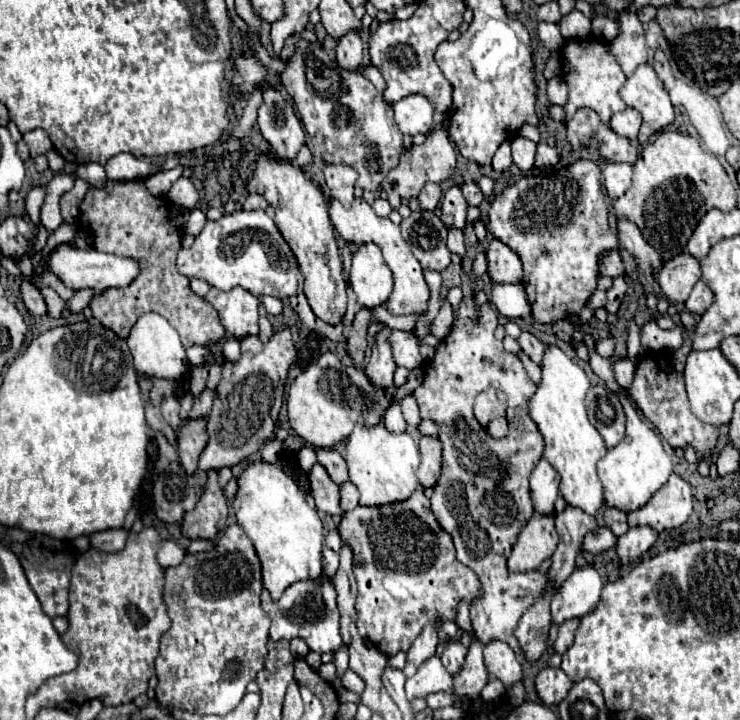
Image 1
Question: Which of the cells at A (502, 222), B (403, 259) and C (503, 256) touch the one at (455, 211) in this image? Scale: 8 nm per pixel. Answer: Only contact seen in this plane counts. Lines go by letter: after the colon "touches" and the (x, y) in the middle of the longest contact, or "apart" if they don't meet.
A: apart
B: apart
C: apart

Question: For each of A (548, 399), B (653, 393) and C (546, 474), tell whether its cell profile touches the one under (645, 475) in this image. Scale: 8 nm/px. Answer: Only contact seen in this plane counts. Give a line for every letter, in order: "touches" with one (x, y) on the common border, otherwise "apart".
A: touches (599, 478)
B: touches (636, 407)
C: apart

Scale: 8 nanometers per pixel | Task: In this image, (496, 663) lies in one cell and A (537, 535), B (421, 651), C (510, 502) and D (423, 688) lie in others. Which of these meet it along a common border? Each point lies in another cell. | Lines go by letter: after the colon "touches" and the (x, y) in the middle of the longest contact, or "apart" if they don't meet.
A: apart
B: apart
C: touches (505, 643)
D: apart

